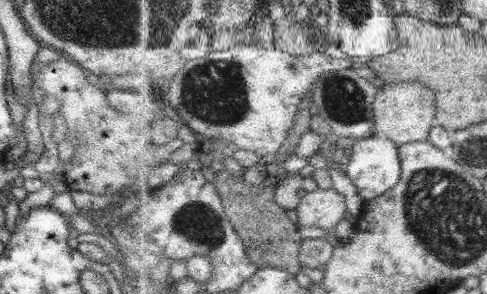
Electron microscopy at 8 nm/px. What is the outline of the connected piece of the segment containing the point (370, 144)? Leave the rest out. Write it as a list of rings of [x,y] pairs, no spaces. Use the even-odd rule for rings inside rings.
[[[375,134],[354,141],[346,174],[358,190],[359,196],[365,201],[372,201],[382,194],[387,194],[387,191],[392,190],[401,180],[400,147],[397,147],[390,138],[379,137]]]

